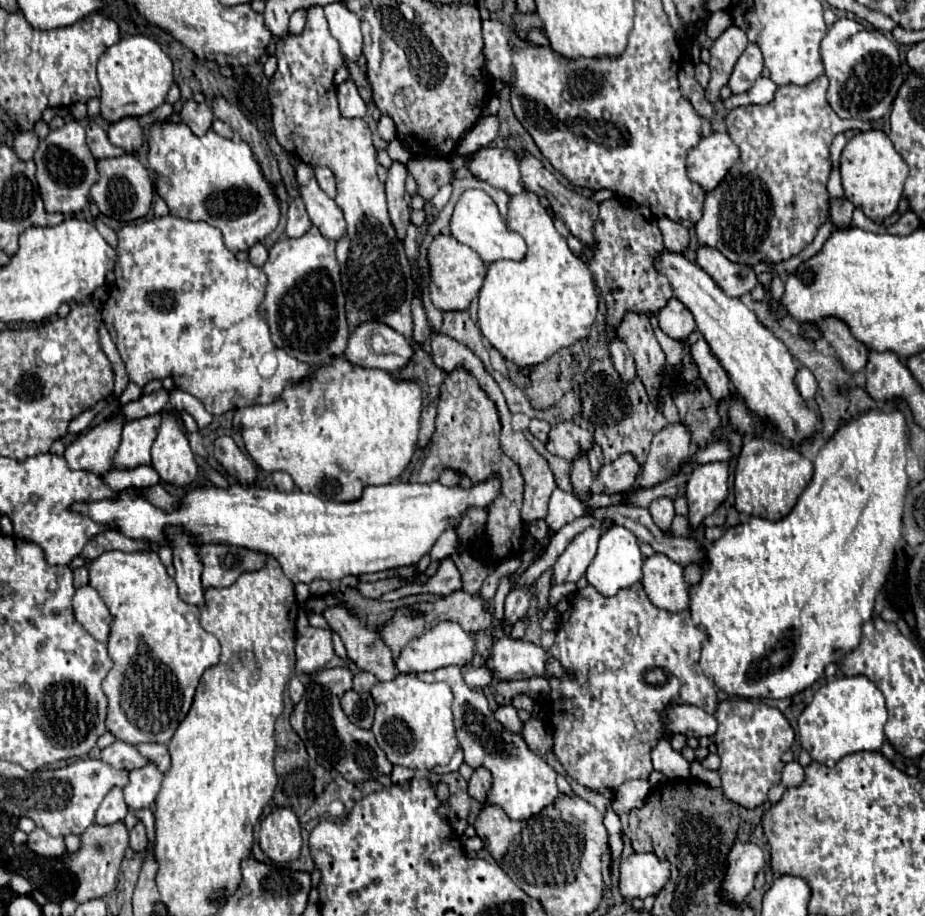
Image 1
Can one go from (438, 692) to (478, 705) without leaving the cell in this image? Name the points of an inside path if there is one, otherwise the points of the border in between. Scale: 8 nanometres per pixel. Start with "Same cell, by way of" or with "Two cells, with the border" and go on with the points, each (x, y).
Two cells, with the border (416, 675), (422, 682), (434, 683), (440, 681), (450, 685), (453, 692), (453, 704), (451, 707), (453, 725), (459, 742), (459, 749)

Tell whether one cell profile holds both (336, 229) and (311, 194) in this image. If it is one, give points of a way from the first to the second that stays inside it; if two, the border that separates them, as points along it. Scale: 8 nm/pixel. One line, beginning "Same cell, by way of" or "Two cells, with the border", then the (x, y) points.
Same cell, by way of (317, 208)

